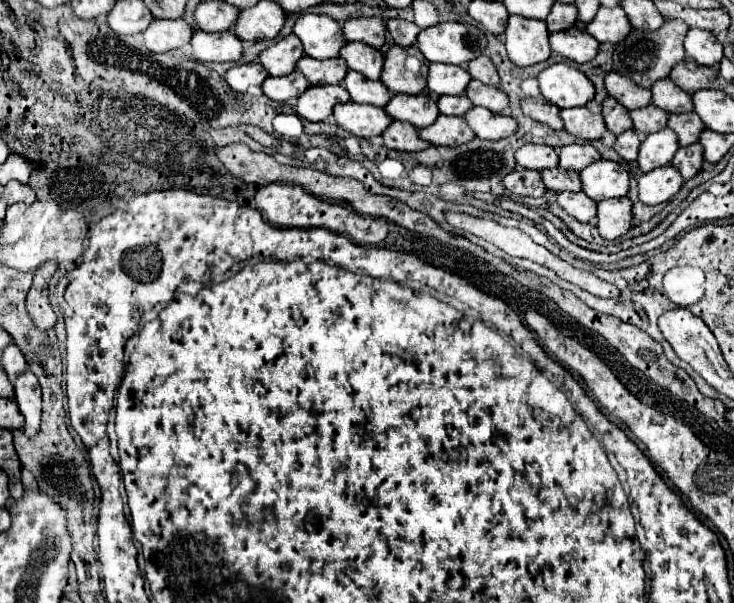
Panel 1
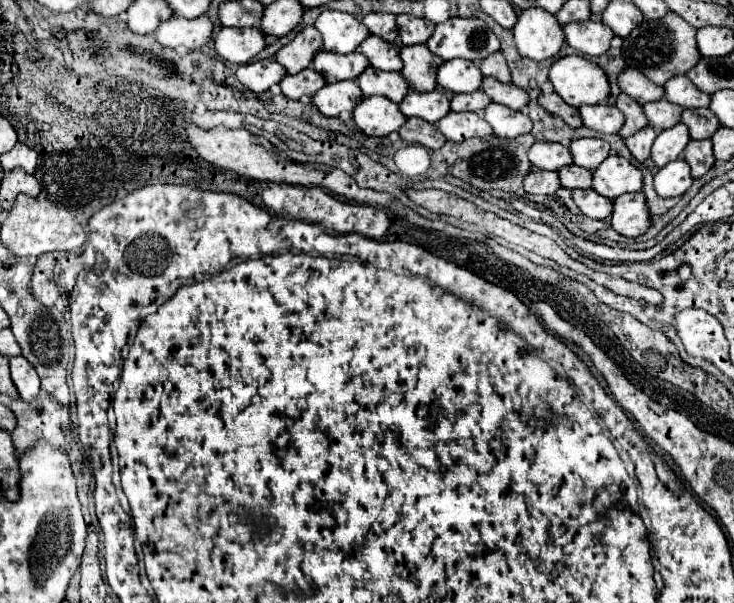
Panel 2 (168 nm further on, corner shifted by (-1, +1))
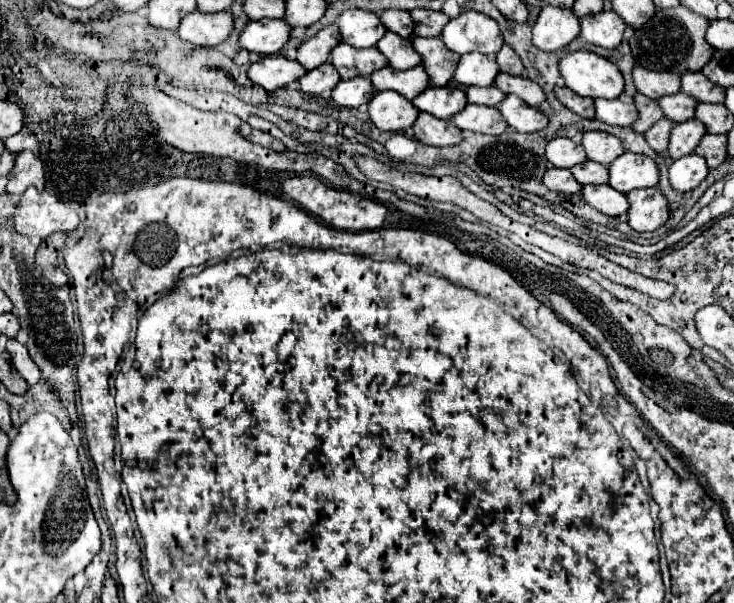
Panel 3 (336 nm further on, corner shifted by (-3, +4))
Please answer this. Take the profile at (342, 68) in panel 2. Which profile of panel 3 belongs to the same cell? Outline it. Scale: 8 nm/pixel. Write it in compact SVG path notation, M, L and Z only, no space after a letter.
M343 42L331 50L329 60L337 68L341 80L369 76L373 70L387 66L387 58L377 48L359 50Z

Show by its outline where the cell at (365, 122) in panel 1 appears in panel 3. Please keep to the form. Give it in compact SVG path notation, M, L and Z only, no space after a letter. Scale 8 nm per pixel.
M389 90L389 92L377 92L373 96L367 114L379 130L401 132L415 122L419 112L413 110L411 100L401 98L401 94Z

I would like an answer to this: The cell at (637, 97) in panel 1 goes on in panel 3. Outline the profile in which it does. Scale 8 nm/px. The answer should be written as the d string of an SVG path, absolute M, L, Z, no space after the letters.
M641 66L633 68L633 84L637 92L645 94L651 100L659 100L661 96L667 94L677 94L681 84L679 76L673 72L653 72Z

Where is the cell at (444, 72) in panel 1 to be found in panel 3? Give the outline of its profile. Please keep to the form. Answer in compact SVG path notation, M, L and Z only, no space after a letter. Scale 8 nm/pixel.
M471 52L471 54L461 56L455 68L453 80L465 86L489 86L493 84L497 74L499 74L499 66L493 60L493 56Z

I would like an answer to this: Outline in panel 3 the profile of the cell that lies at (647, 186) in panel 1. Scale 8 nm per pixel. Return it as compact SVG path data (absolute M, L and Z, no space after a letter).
M691 152L669 166L669 184L677 192L691 192L695 186L699 186L701 180L705 180L707 172L709 168L705 164L705 158Z

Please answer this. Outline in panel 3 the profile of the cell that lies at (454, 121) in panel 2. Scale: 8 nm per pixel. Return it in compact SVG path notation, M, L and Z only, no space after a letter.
M467 104L459 114L451 118L451 122L463 132L481 132L497 136L507 130L507 124L497 108L477 104Z

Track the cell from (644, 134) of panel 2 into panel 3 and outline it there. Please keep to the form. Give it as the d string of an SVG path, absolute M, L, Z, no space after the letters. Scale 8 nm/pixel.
M661 118L659 122L655 122L643 136L645 136L645 140L647 140L647 144L657 152L657 154L661 154L665 148L667 148L667 142L669 142L669 132L671 132L671 122L669 120L665 120L665 118Z

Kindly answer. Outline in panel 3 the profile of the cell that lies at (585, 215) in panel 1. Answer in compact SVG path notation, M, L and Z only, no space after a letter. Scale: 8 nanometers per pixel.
M587 184L587 186L583 186L581 192L583 192L583 200L589 206L593 206L595 210L599 210L607 216L621 216L629 210L625 194L613 190L609 184L601 184L601 186Z

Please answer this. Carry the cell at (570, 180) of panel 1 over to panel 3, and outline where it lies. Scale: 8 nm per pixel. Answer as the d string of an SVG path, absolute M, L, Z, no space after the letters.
M581 162L577 166L571 168L571 174L573 178L585 186L585 184L605 184L609 180L609 170L607 166L603 164L597 164L597 162Z

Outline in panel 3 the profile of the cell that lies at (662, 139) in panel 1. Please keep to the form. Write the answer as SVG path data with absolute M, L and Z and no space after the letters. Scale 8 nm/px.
M691 118L681 124L673 124L673 130L669 136L669 148L667 148L671 160L677 160L693 152L703 134L705 134L705 126L697 118Z

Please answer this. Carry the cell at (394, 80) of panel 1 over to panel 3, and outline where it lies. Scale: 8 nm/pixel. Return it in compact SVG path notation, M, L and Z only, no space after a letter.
M413 38L413 48L421 56L421 66L425 68L431 84L447 86L459 54L445 50L445 44L439 38Z

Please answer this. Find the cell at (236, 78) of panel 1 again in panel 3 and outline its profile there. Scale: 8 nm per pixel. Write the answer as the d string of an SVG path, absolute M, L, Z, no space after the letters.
M263 56L259 62L253 62L249 66L247 76L253 84L265 88L267 92L273 92L287 86L289 82L295 82L305 72L307 70L295 60L287 60L283 56Z

